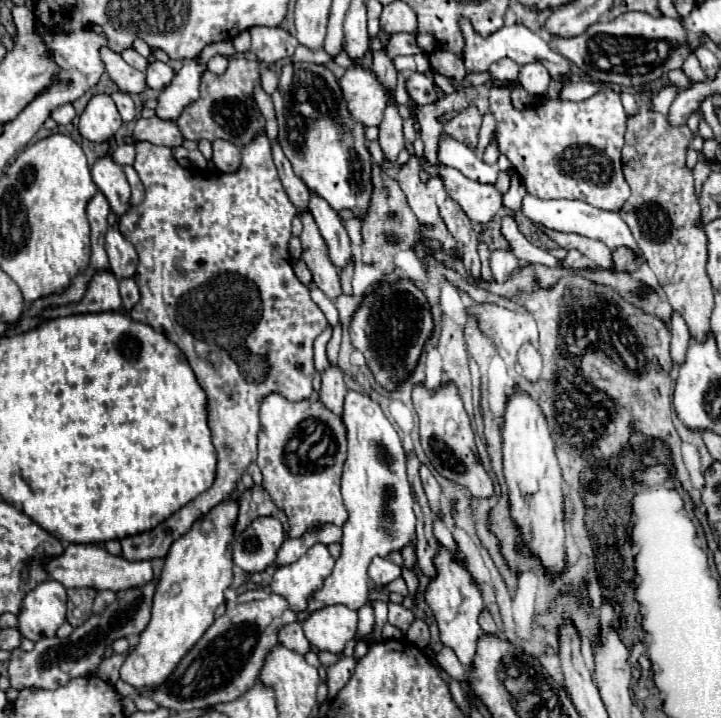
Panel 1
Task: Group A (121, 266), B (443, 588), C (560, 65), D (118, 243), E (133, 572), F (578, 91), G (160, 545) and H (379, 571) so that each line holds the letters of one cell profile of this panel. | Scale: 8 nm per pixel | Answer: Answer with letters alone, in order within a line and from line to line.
A D
B
C
E
F
G
H

